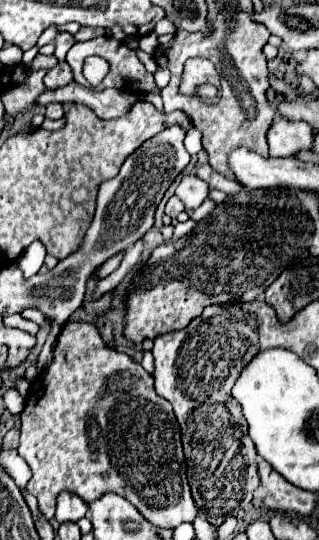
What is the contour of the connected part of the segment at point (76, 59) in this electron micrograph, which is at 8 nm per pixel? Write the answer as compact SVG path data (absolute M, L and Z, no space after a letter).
M106 35L96 37L96 39L90 39L90 41L84 41L84 43L77 42L68 51L65 60L70 65L73 71L74 81L77 83L81 85L90 85L83 75L84 61L88 55L100 55L100 57L104 57L104 59L110 63L110 73L104 77L102 83L100 83L96 89L114 88L120 89L120 91L126 91L126 93L160 91L158 85L156 85L156 81L154 81L154 77L152 77L152 73L146 71L144 63L136 57L136 53L130 51L124 43L120 43L120 41L112 39L112 37L106 37Z

